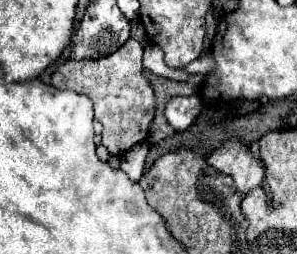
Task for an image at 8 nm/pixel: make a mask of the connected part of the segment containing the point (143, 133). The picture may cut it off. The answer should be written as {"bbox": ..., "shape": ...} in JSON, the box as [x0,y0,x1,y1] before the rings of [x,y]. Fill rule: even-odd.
{"bbox":[51,39,155,155],"shape":[[[129,39],[123,47],[103,59],[67,61],[59,65],[51,75],[51,83],[57,89],[73,89],[83,93],[93,101],[95,119],[103,125],[101,143],[107,147],[109,155],[121,155],[129,151],[131,145],[147,139],[147,127],[155,113],[155,99],[151,83],[143,77],[141,43],[135,39]]]}

